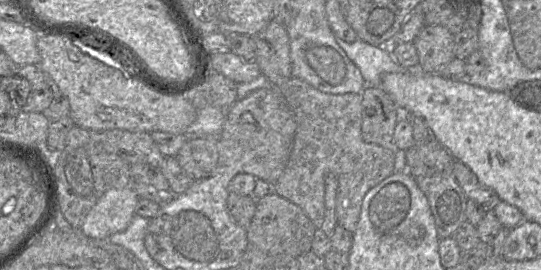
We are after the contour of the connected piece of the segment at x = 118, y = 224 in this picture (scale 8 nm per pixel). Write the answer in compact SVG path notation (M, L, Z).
M130 186L107 190L86 215L80 227L81 232L90 239L109 239L112 234L128 227L135 215L138 200L139 196Z

